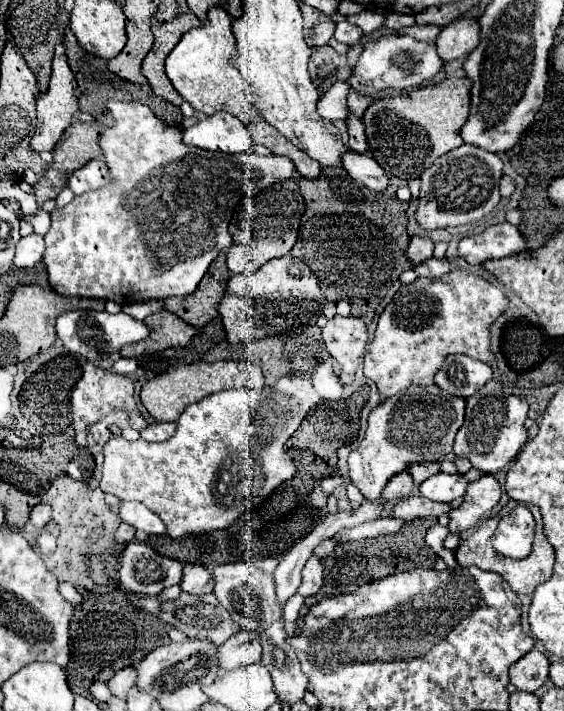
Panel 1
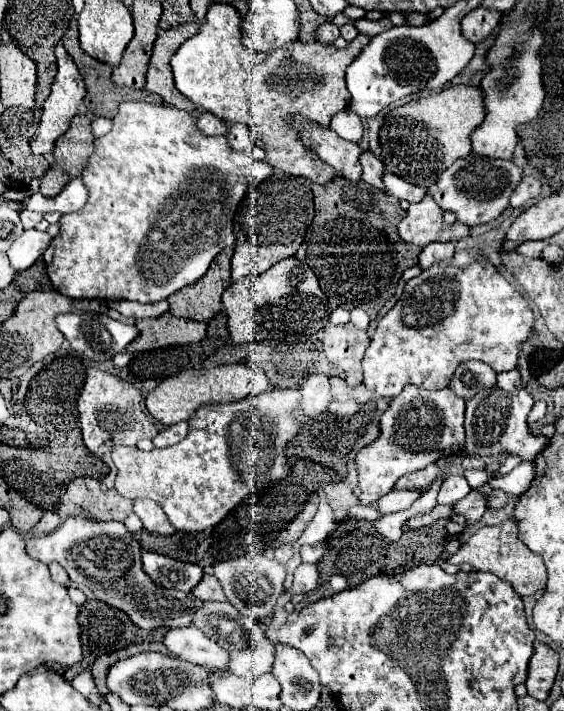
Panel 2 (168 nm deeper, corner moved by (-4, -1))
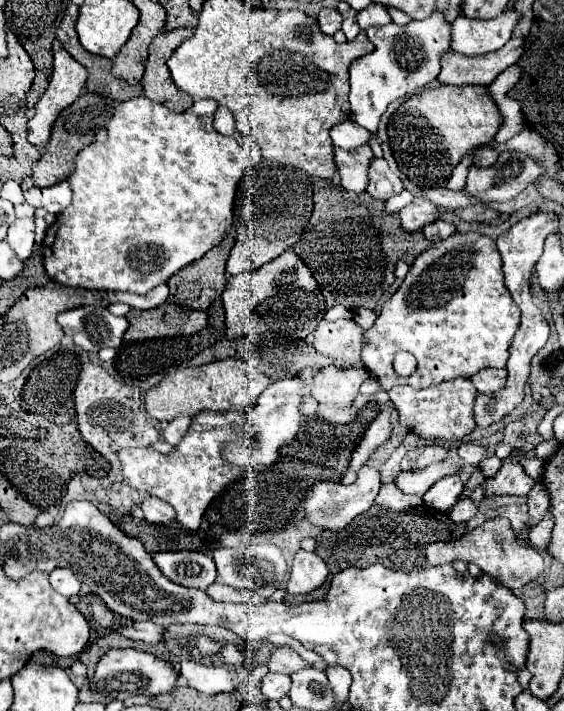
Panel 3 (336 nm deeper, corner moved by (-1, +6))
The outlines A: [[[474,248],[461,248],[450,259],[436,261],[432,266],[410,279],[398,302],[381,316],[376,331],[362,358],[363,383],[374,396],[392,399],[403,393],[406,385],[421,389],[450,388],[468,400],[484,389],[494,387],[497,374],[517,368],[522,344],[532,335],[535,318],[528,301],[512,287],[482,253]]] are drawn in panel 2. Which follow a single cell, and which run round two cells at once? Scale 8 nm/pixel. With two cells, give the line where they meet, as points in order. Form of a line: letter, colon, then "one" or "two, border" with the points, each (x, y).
A: two, border (497, 373), (487, 364), (470, 359), (462, 362), (455, 369), (449, 380), (449, 387)

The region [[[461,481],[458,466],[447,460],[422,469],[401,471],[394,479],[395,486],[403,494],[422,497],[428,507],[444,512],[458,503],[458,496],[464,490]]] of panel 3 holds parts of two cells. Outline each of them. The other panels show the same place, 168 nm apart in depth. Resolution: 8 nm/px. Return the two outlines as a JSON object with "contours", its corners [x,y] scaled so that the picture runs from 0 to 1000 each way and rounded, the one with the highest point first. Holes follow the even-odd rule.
{"contours":[[[[785,647],[748,660],[711,662],[700,669],[699,679],[715,695],[748,699],[775,675],[801,667],[812,667],[812,655]]],[[[812,667],[780,672],[748,698],[752,707],[770,717],[798,719],[812,707],[812,698],[823,689],[823,679],[817,677]]]]}

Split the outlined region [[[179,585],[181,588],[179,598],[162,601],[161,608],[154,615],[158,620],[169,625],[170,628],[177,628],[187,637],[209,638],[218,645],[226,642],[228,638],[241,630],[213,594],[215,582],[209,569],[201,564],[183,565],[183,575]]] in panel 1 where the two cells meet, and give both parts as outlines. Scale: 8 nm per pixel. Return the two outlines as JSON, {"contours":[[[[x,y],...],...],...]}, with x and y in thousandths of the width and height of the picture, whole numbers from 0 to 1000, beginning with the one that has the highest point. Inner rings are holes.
{"contours":[[[[328,793],[317,823],[321,833],[367,835],[378,834],[381,819],[374,803],[356,793]]],[[[321,833],[312,844],[287,845],[285,855],[273,866],[300,879],[301,883],[314,883],[319,889],[330,892],[332,896],[371,897],[387,907],[401,903],[404,897],[410,897],[413,892],[420,892],[427,886],[413,875],[401,855],[387,848],[383,837],[378,834],[335,835]]]]}

